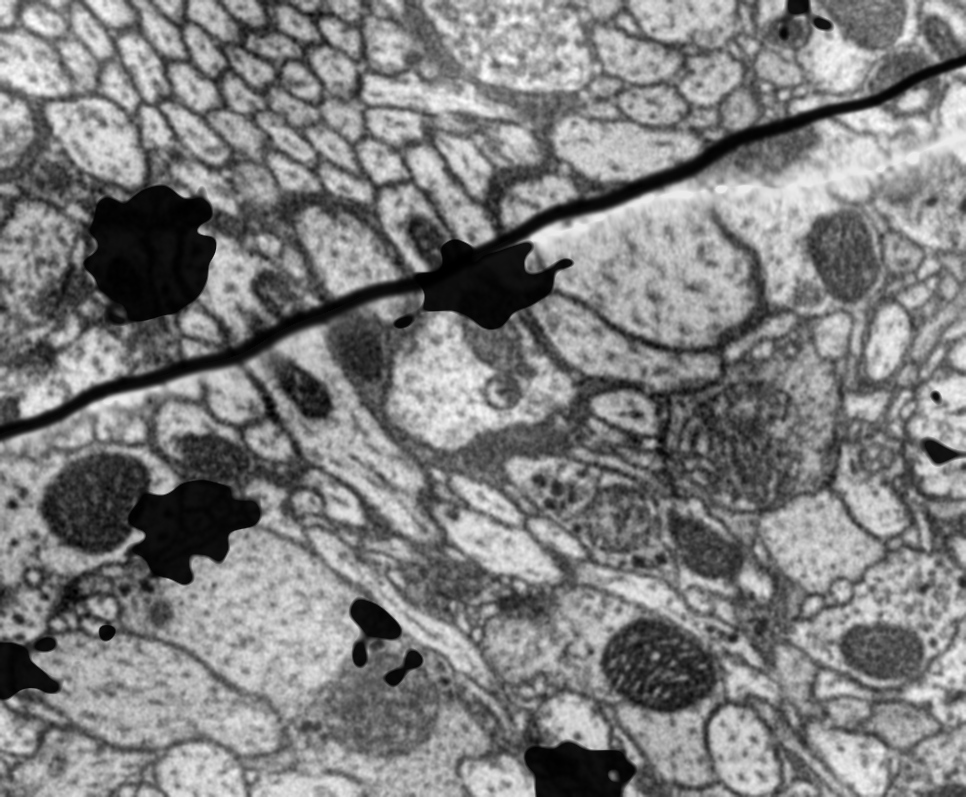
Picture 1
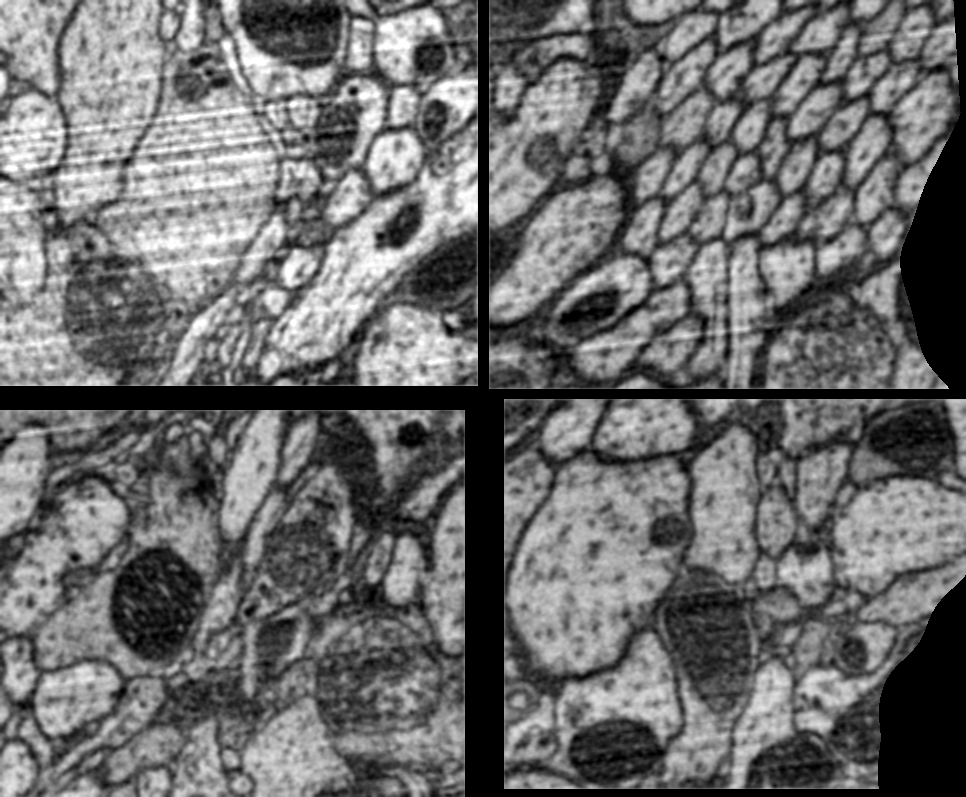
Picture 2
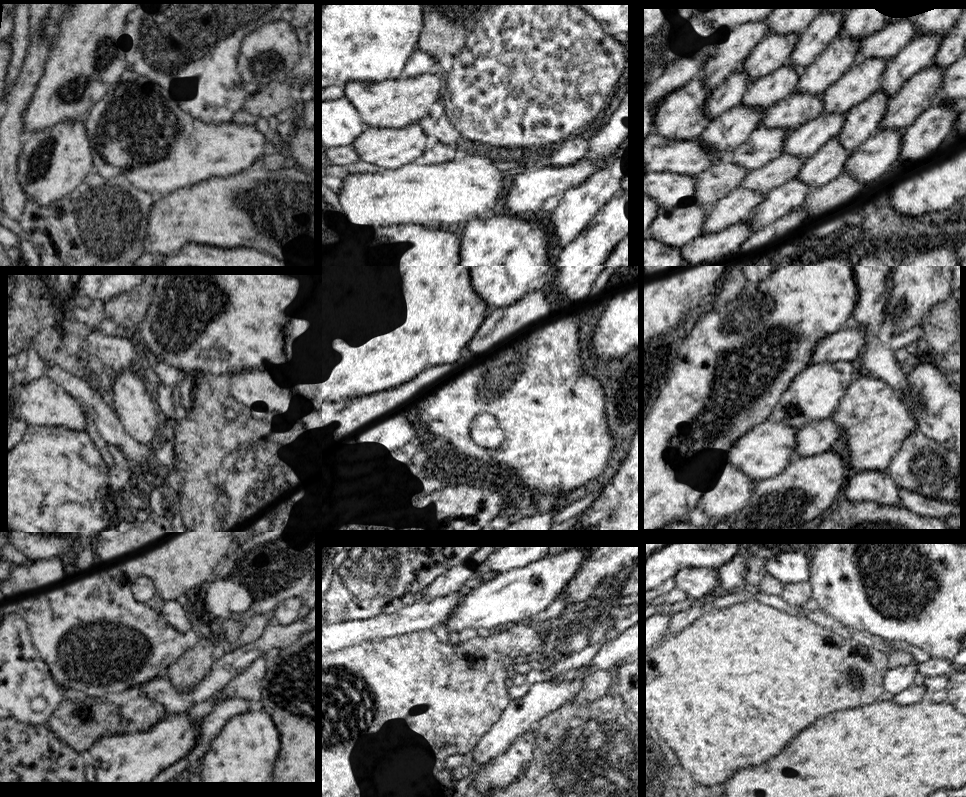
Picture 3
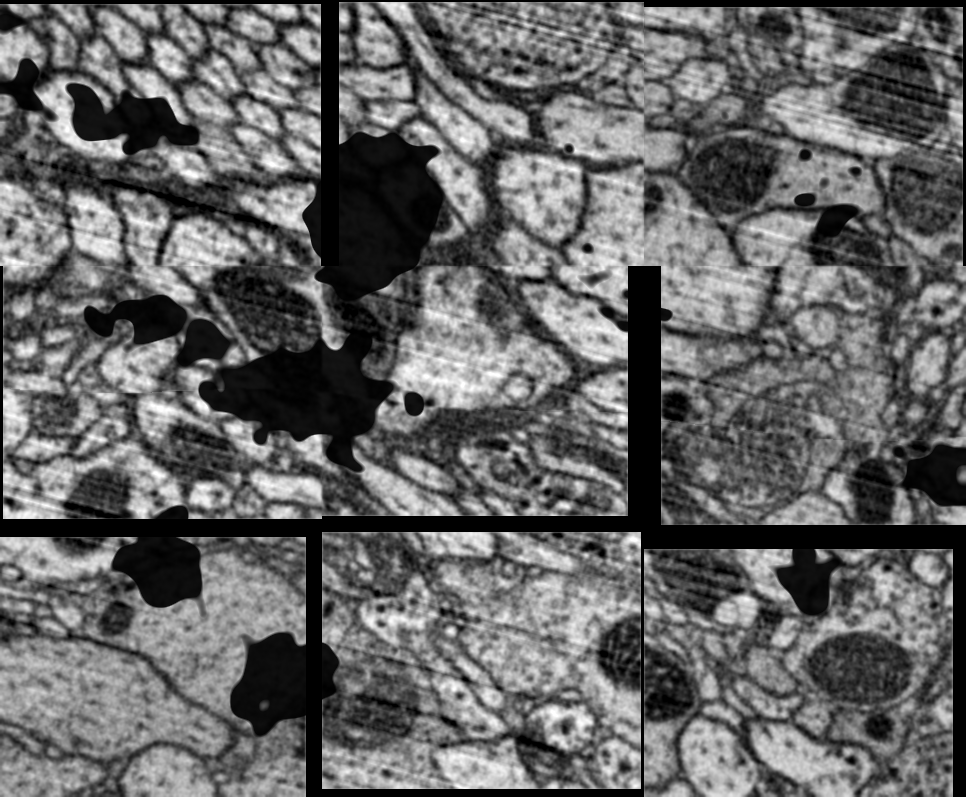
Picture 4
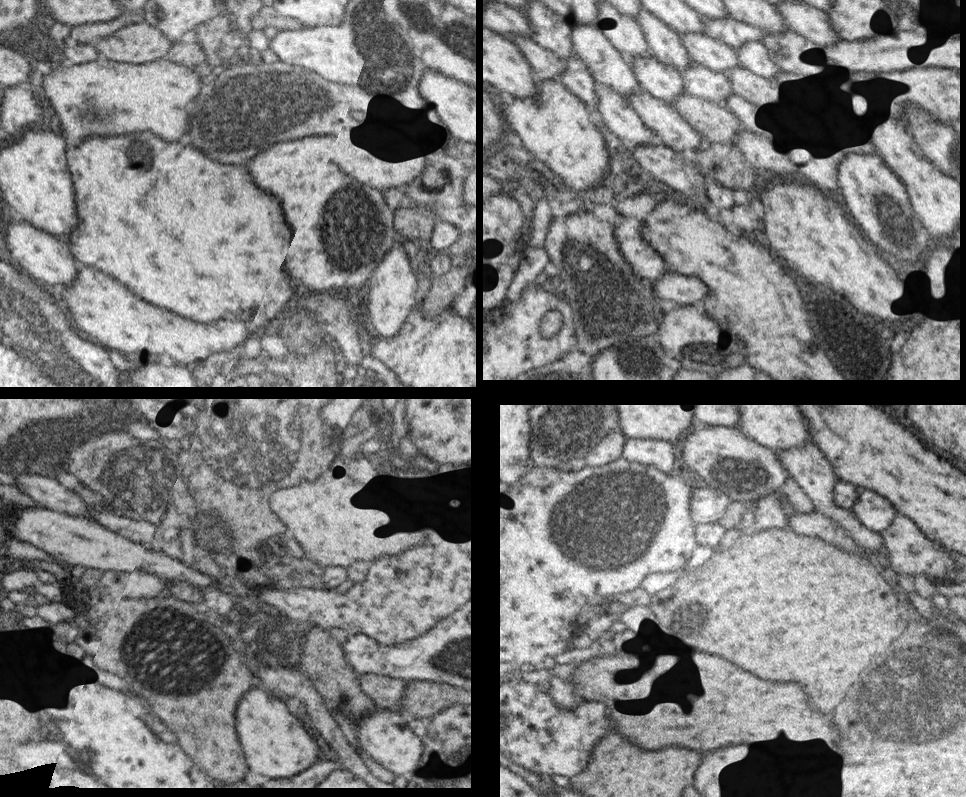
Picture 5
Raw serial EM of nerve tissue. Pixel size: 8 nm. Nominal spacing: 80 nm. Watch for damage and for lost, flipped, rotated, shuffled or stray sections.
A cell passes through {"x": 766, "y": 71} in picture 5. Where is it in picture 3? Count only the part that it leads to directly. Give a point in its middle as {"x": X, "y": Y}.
{"x": 766, "y": 144}

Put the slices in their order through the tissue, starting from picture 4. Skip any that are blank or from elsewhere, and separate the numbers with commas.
4, 3, 1, 2, 5

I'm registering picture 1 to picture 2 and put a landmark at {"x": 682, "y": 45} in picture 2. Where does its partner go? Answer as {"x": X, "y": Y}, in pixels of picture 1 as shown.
{"x": 179, "y": 145}

